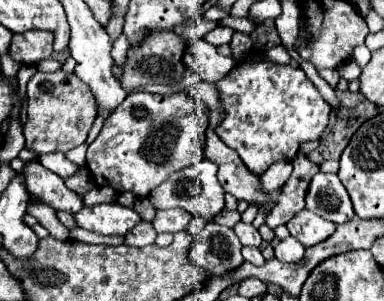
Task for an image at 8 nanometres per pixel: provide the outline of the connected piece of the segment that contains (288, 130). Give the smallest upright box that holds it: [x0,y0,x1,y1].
[216,55,330,175]

